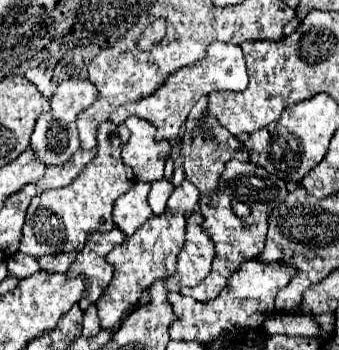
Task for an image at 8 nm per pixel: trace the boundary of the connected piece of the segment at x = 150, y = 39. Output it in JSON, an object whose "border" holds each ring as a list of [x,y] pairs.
{"border":[[[154,21],[144,33],[142,33],[142,39],[138,41],[142,49],[150,49],[158,41],[161,41],[164,37],[164,21]]]}

